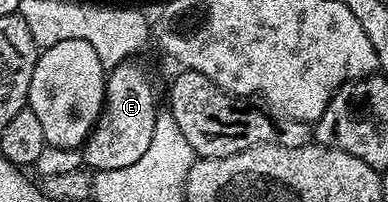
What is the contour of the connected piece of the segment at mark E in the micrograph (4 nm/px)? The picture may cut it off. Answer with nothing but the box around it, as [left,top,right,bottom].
[82,59,162,171]

